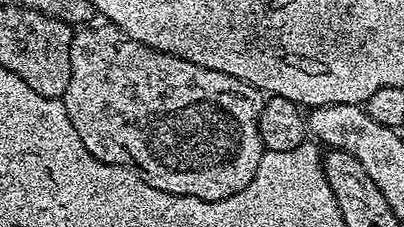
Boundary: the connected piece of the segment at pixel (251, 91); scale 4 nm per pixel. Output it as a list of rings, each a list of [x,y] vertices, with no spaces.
[[[84,26],[72,37],[70,46],[70,82],[63,94],[66,114],[70,114],[70,122],[74,122],[74,130],[78,130],[78,138],[82,138],[82,146],[107,164],[123,164],[131,166],[144,178],[144,183],[154,186],[163,192],[175,196],[193,196],[199,200],[225,200],[238,194],[254,178],[260,160],[266,151],[262,138],[258,134],[258,114],[264,105],[265,97],[260,89],[245,80],[234,78],[230,74],[222,74],[218,70],[210,70],[206,66],[198,66],[194,62],[184,60],[174,52],[159,52],[141,40],[128,36],[121,28],[104,26],[108,28],[92,28]]]

